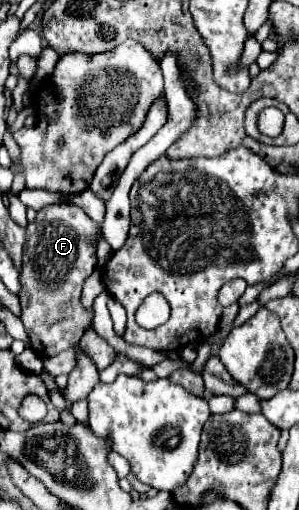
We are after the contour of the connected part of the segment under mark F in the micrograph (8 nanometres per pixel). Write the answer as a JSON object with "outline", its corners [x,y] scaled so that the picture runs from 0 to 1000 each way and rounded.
{"outline":[[[197,400],[124,416],[124,431],[90,443],[77,522],[64,537],[70,631],[97,651],[110,690],[137,702],[184,698],[251,678],[311,631],[311,612],[271,600],[271,565],[324,518],[331,439],[264,404]]]}

